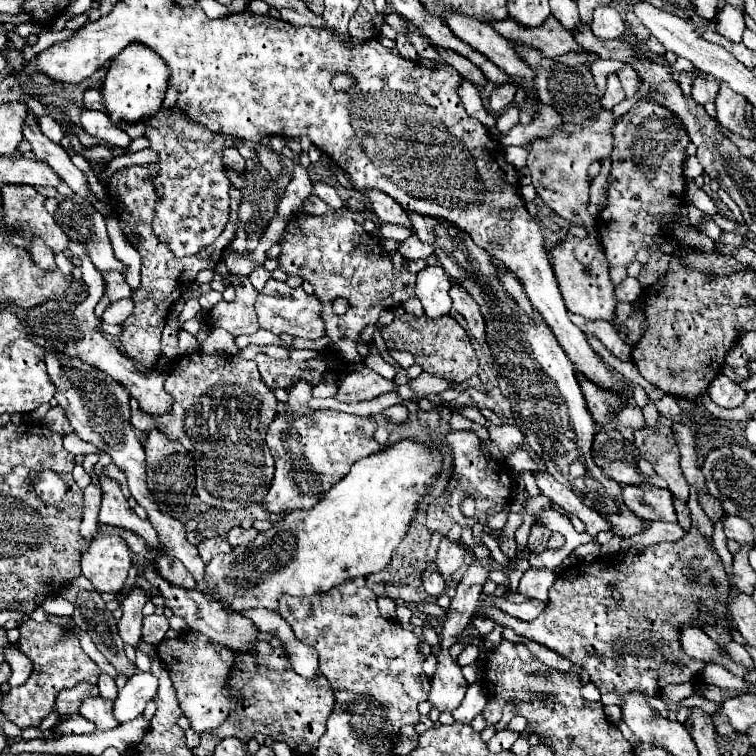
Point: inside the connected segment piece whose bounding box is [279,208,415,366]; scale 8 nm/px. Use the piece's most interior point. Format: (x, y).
(333, 252)

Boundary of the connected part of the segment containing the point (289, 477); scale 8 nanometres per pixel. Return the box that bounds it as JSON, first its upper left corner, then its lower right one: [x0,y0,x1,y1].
[265,378,383,512]

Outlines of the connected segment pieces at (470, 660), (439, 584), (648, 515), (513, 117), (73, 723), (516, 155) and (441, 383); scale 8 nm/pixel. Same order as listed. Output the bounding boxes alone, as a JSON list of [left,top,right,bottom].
[[459,644,479,666],[423,572,445,596],[623,482,677,522],[497,104,519,134],[55,714,97,734],[505,146,529,170],[411,372,455,398]]

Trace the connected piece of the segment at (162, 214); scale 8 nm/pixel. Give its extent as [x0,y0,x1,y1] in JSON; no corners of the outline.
[143,108,235,258]

